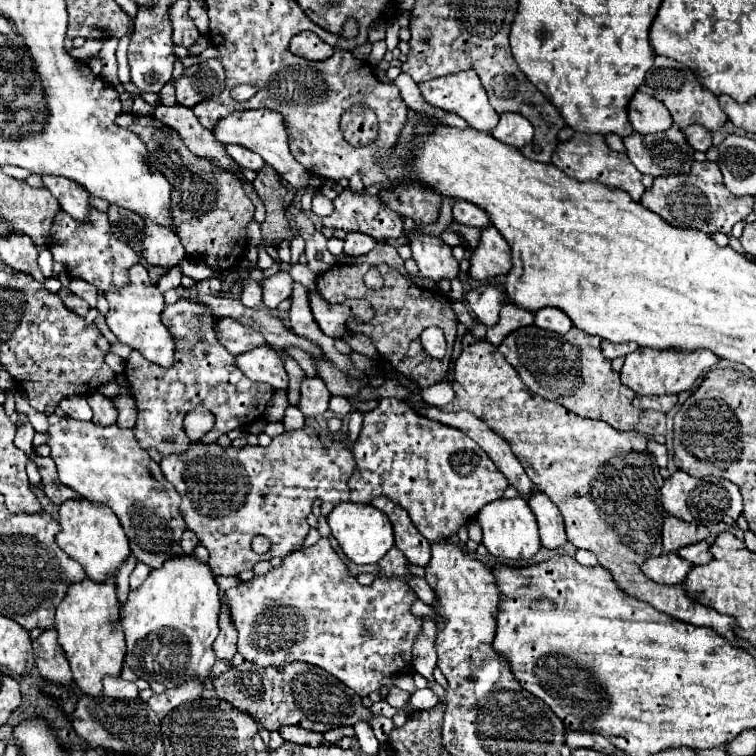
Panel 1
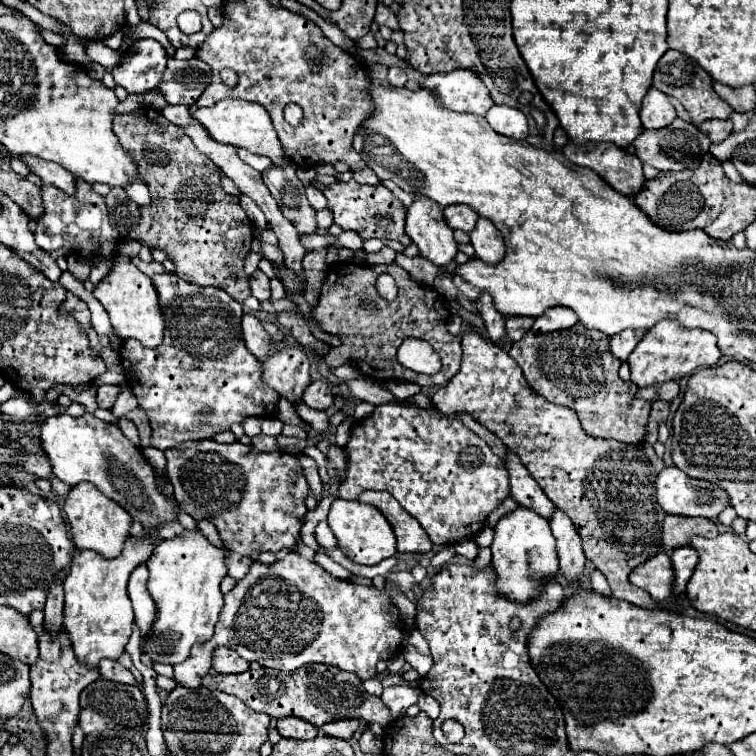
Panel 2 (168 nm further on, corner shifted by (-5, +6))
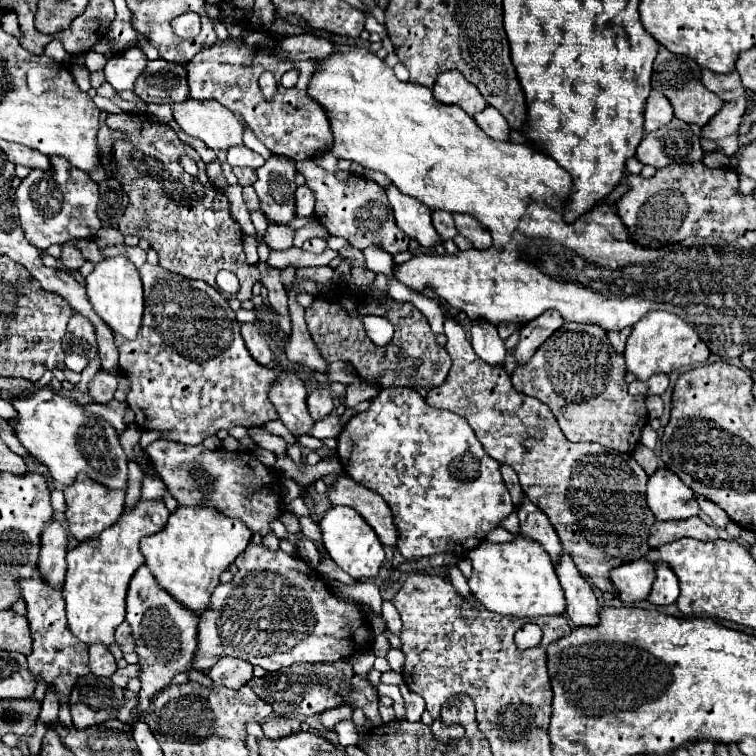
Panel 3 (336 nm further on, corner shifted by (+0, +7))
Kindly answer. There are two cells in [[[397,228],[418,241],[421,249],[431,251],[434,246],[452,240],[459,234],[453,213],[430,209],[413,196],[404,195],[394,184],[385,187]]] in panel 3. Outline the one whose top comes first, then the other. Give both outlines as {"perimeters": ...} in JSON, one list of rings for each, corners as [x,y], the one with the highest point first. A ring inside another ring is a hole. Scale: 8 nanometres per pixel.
{"perimeters":[[[[388,184],[385,191],[397,228],[408,237],[416,239],[420,250],[431,251],[434,246],[443,243],[432,225],[433,209],[413,196],[404,195],[394,184]]],[[[433,209],[432,225],[443,241],[452,240],[459,234],[455,226],[453,213],[447,210]]]]}

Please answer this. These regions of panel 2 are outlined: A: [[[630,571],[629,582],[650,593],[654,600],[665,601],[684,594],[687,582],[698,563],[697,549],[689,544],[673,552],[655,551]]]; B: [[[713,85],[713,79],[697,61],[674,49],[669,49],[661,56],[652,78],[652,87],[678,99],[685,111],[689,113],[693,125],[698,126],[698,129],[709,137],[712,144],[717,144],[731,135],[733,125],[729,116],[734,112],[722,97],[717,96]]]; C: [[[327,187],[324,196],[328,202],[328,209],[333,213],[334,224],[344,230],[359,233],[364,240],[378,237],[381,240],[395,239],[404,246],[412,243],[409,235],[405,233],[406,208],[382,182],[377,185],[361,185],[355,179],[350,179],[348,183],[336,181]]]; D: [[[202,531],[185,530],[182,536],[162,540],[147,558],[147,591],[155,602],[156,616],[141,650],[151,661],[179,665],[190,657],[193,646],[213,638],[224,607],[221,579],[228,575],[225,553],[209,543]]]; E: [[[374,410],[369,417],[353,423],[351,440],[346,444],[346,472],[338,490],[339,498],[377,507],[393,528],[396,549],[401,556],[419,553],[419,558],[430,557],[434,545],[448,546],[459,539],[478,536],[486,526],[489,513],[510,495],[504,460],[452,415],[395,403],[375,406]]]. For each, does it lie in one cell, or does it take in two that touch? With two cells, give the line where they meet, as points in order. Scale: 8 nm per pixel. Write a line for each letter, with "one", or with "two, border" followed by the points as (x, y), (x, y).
A: two, border (669, 553), (673, 570), (672, 595)
B: two, border (728, 119), (708, 118), (697, 125)
C: one
D: one
E: two, border (355, 499), (365, 490), (386, 490), (420, 524), (434, 544)

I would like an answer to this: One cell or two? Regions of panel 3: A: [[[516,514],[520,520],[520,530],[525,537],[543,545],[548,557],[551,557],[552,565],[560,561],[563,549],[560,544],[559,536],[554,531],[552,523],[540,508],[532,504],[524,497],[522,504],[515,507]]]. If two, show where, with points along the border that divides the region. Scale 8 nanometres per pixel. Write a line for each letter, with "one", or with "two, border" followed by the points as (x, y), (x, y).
A: one

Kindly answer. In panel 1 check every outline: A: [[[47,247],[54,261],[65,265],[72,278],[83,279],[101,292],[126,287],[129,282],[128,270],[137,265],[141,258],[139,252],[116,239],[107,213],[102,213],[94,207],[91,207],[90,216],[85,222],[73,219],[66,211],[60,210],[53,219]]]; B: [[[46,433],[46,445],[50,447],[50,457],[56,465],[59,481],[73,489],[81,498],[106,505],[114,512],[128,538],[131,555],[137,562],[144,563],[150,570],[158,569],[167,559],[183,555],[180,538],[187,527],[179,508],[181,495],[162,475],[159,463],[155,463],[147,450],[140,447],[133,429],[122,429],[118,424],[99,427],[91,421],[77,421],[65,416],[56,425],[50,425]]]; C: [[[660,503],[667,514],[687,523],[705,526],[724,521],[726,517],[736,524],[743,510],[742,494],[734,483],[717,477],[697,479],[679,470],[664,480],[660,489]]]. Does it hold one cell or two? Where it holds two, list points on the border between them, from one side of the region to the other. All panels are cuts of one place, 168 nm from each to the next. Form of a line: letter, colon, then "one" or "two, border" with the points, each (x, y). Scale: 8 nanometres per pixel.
A: one
B: one
C: one

